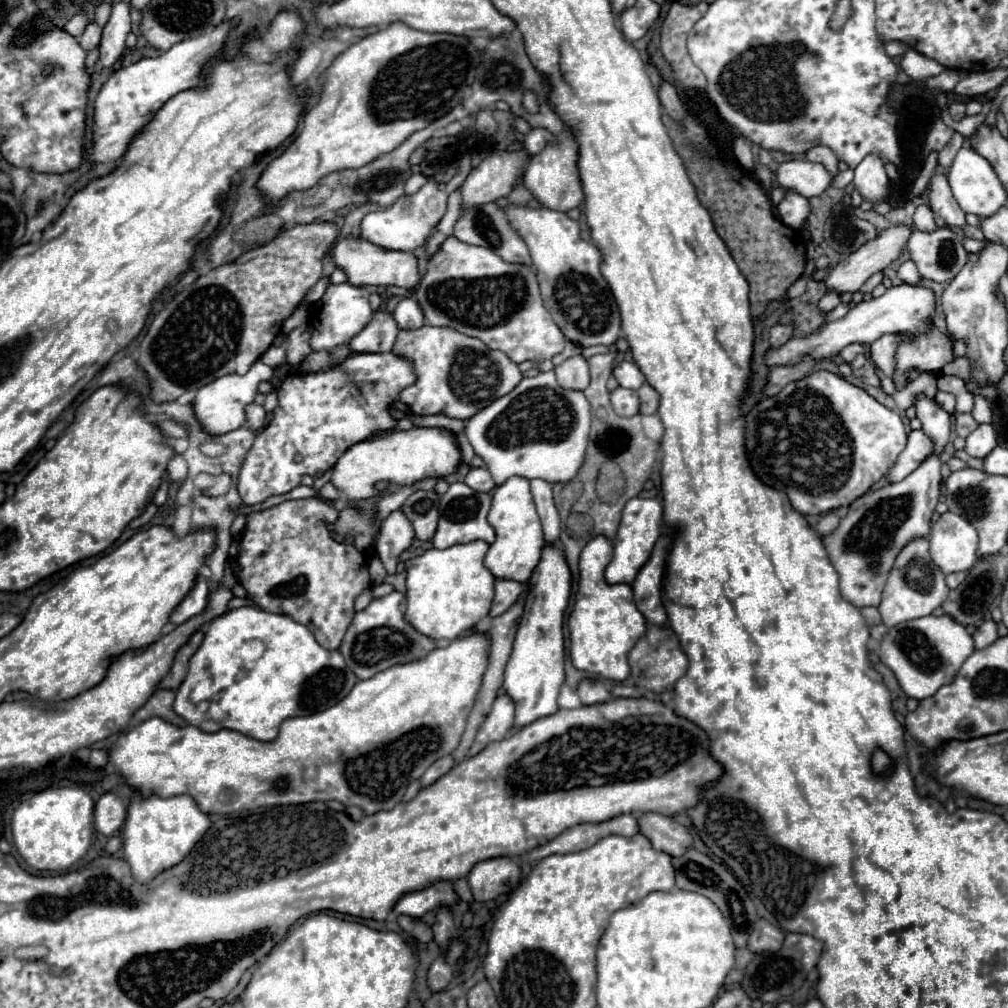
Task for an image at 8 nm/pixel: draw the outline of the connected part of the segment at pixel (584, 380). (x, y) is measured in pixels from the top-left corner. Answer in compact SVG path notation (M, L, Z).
M581 355L569 357L559 367L555 367L555 375L557 375L557 383L563 389L585 391L589 385L589 367Z

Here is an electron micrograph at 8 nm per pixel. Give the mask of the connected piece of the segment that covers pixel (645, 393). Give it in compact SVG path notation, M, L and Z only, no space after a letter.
M643 385L639 391L639 399L641 399L641 415L653 415L659 407L659 395L655 393L655 389L651 389L651 385Z

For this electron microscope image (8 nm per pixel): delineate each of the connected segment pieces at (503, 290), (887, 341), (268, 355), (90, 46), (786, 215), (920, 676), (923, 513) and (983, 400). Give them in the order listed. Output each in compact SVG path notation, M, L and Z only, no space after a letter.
M453 235L429 259L413 297L427 325L451 327L467 337L477 337L489 349L503 351L513 363L553 359L567 341L543 307L535 273L527 265L507 265L491 249L467 245Z
M891 333L891 335L883 335L879 337L877 341L873 341L869 345L869 351L871 351L871 359L875 361L875 365L887 375L887 377L893 377L895 375L895 353L899 349L901 343L905 341L911 341L909 337L901 335L901 333Z
M271 345L271 347L259 357L259 361L263 361L263 363L269 365L269 367L277 367L277 365L281 365L281 363L285 361L285 349Z
M91 23L85 33L79 37L79 45L85 49L85 53L93 51L101 41L101 27L97 23Z
M785 191L785 199L779 203L779 217L785 225L789 225L795 231L801 231L807 221L807 217L811 215L811 205L805 197L799 197L797 193L787 193Z
M927 615L921 619L905 621L887 631L875 649L875 655L895 673L901 689L907 697L917 701L937 693L941 685L947 685L955 679L955 673L961 669L963 661L975 651L973 639L967 629L949 615Z
M925 393L915 395L913 407L917 409L917 419L923 423L923 431L935 441L933 455L925 459L921 467L907 475L903 481L891 483L889 487L877 491L869 491L857 501L853 501L849 505L849 513L841 519L839 529L835 529L831 537L823 539L829 559L839 573L841 595L857 607L879 605L883 585L887 581L891 565L895 563L899 549L903 549L903 545L907 545L907 541L913 541L915 537L929 535L931 517L941 495L939 455L943 453L943 447L949 439L949 413L933 397L927 397Z
M975 393L973 399L975 399L973 411L971 411L973 419L977 423L991 423L993 421L993 409L991 409L991 403L987 401L987 397L983 393Z

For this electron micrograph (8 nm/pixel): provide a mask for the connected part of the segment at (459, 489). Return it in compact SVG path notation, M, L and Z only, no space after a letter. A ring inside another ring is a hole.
M451 483L447 493L441 495L441 503L439 503L439 527L437 533L433 537L433 547L437 549L447 549L451 545L457 543L469 543L475 539L483 539L487 543L495 541L495 529L487 523L487 513L491 507L491 495L489 493L479 493L475 489L471 489L465 483Z

